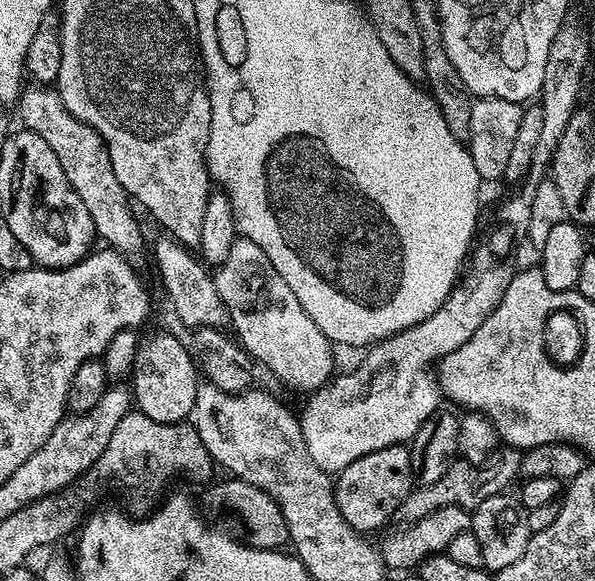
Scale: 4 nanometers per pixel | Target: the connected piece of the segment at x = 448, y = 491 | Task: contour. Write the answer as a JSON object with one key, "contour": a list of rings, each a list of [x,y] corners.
{"contour":[[[500,447],[495,452],[486,454],[482,458],[483,465],[474,465],[471,461],[474,460],[457,459],[449,467],[449,471],[445,471],[445,475],[441,475],[441,479],[437,479],[437,483],[412,488],[411,494],[401,503],[397,514],[398,520],[403,523],[415,522],[425,519],[426,516],[433,515],[439,508],[445,507],[473,511],[478,505],[485,503],[485,499],[504,492],[508,488],[506,485],[515,476],[518,478],[521,473],[520,450],[510,447]]]}

